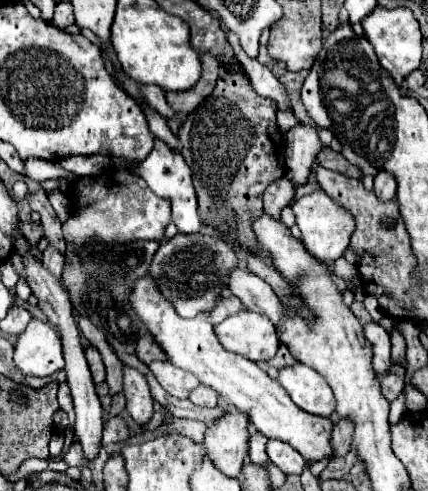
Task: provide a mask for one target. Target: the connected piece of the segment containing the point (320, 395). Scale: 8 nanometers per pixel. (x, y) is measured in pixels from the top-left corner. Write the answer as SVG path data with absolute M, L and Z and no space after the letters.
M294 363L278 371L278 383L288 391L290 399L306 413L330 417L334 411L334 393L326 379L312 367Z

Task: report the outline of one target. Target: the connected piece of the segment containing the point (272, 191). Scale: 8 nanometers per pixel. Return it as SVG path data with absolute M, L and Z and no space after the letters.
M288 175L276 179L270 183L270 187L264 191L264 213L280 219L280 211L294 201L294 183L290 183Z

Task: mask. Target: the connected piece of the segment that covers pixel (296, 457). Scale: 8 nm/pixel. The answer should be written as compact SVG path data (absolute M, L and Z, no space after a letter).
M270 439L266 451L268 451L268 457L272 459L272 463L278 465L286 475L290 475L290 473L300 475L302 473L304 457L296 449L292 449L290 445L286 445L284 441Z

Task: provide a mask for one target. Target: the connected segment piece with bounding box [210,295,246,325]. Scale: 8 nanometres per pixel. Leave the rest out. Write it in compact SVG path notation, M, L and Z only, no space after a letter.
M228 295L228 297L218 297L214 309L210 311L210 317L212 317L212 323L218 325L226 317L230 317L234 313L240 313L240 311L246 311L242 301L238 297L234 297L234 295Z

